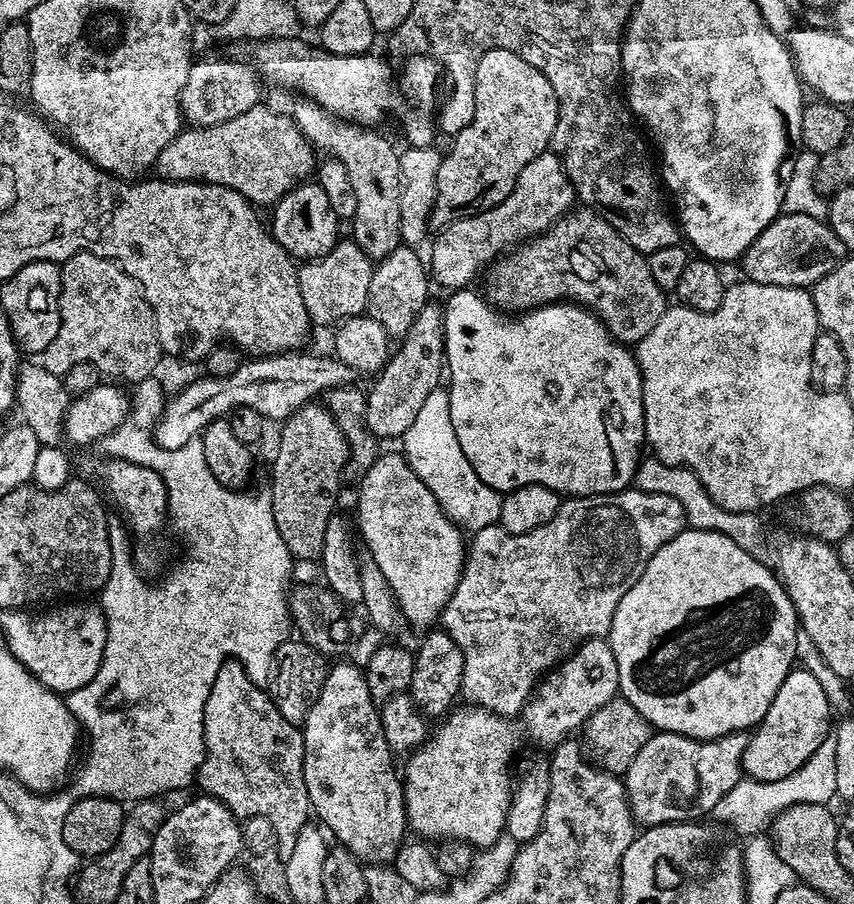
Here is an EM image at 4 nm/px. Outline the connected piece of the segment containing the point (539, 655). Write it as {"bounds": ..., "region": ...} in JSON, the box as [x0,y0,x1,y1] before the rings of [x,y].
{"bounds":[442,492,648,718],"region":[[[610,492],[606,496],[577,496],[565,499],[556,512],[556,516],[550,518],[550,522],[546,522],[526,534],[515,536],[502,527],[493,526],[483,528],[471,537],[472,542],[470,540],[466,548],[466,559],[460,581],[457,582],[455,590],[451,592],[451,596],[443,608],[442,623],[444,622],[444,624],[442,624],[442,628],[443,631],[450,634],[450,638],[454,638],[454,642],[462,650],[464,655],[462,688],[466,696],[468,692],[469,698],[472,699],[469,701],[473,705],[495,712],[498,716],[512,718],[515,712],[517,715],[528,703],[538,681],[549,669],[569,659],[585,640],[604,638],[611,633],[612,619],[618,610],[618,602],[626,594],[626,590],[630,586],[634,586],[634,582],[638,582],[638,578],[642,578],[648,565],[644,560],[640,560],[640,564],[636,564],[636,540],[632,540],[632,544],[628,544],[628,536],[632,536],[632,524],[628,524],[628,516],[624,516],[624,508],[620,508],[620,504],[616,504],[618,495],[619,492]]]}

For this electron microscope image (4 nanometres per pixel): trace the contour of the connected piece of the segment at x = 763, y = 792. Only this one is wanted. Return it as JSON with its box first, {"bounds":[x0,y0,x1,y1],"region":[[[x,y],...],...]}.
{"bounds":[711,734,837,837],"region":[[[829,734],[822,744],[809,756],[798,770],[792,774],[774,781],[758,781],[751,778],[742,778],[734,788],[727,791],[717,802],[711,819],[715,822],[724,822],[736,827],[741,837],[761,835],[777,814],[784,812],[792,805],[823,804],[834,800],[837,790],[837,740],[835,735]]]}

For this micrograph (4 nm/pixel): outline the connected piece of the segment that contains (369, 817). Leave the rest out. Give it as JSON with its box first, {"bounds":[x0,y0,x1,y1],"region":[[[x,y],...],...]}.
{"bounds":[302,663,406,865],"region":[[[335,663],[329,667],[322,694],[304,719],[302,731],[304,777],[315,819],[365,865],[391,865],[404,828],[406,832],[404,790],[397,769],[392,769],[394,753],[383,734],[377,701],[372,700],[359,667]]]}

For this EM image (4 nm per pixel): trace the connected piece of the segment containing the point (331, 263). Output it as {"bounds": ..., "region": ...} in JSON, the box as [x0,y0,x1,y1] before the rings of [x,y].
{"bounds":[298,239,374,325],"region":[[[341,239],[328,253],[317,260],[301,263],[298,268],[302,302],[308,311],[309,321],[316,324],[339,325],[341,322],[359,316],[367,309],[370,282],[374,262],[355,240]]]}

